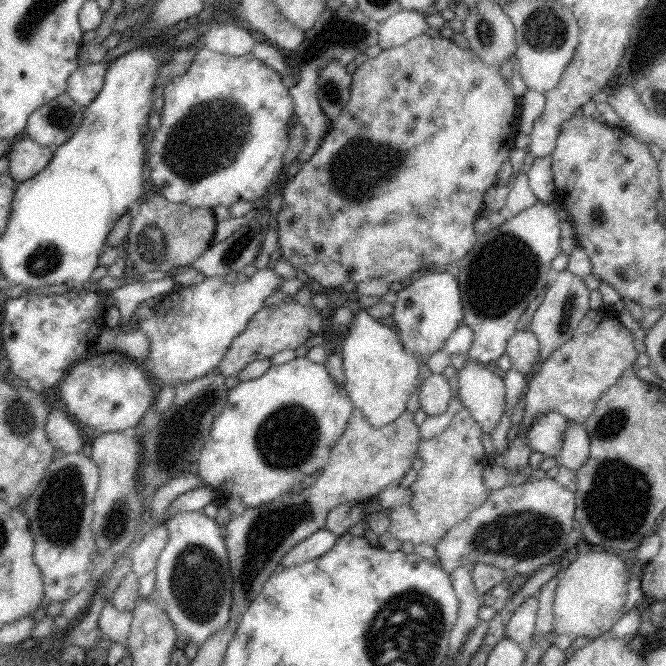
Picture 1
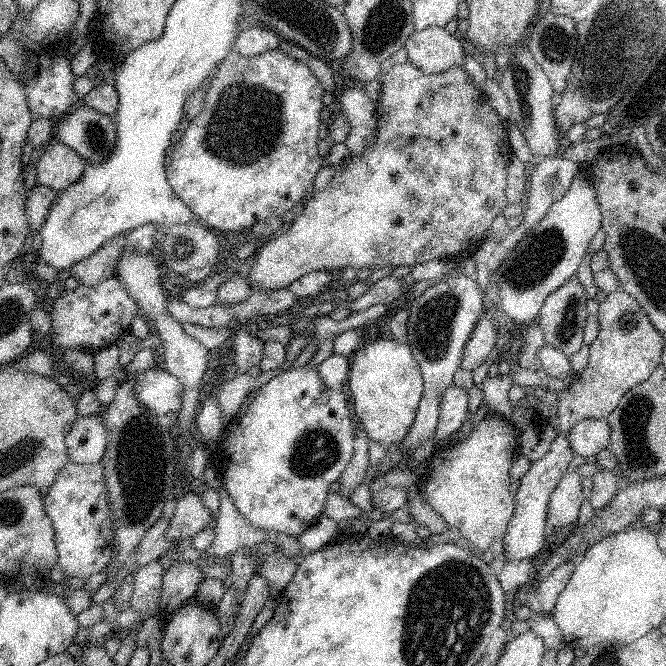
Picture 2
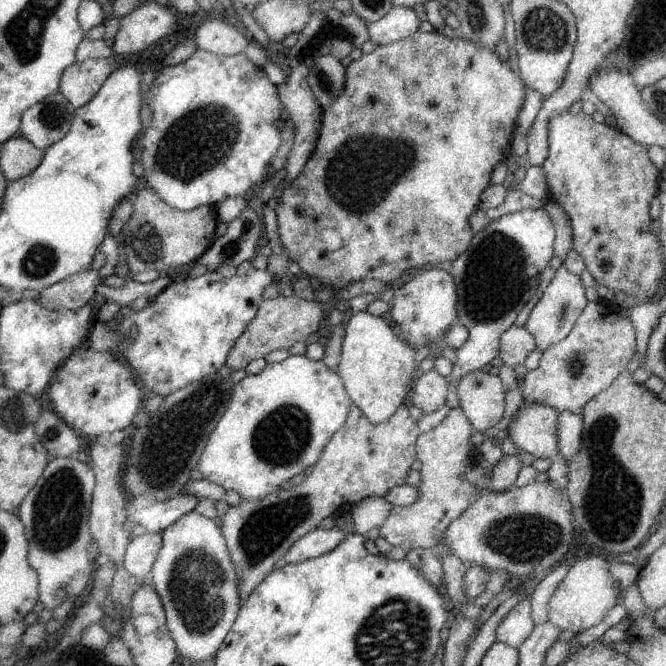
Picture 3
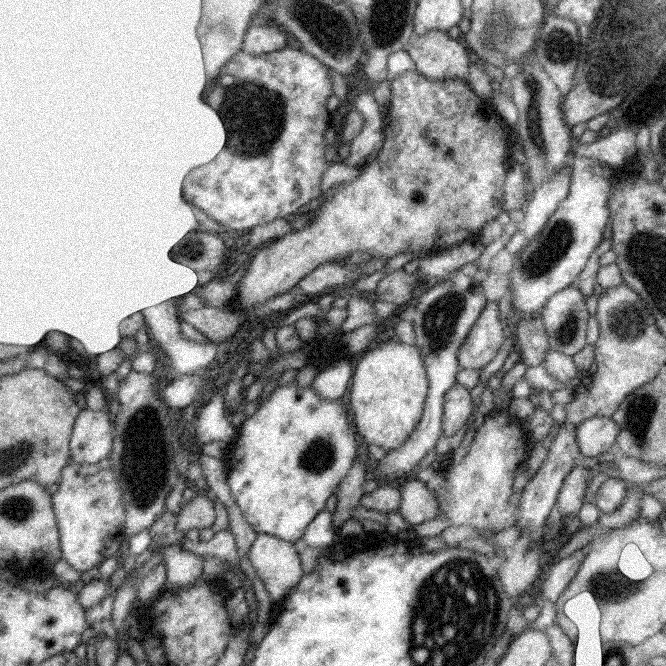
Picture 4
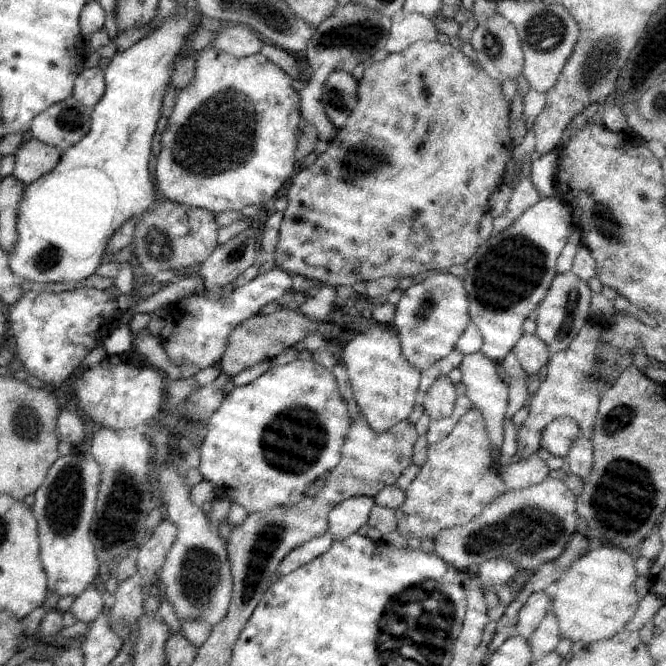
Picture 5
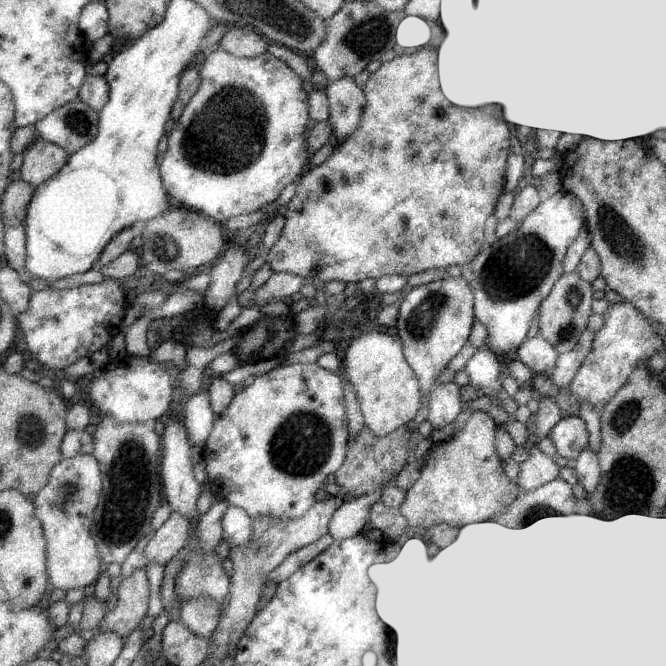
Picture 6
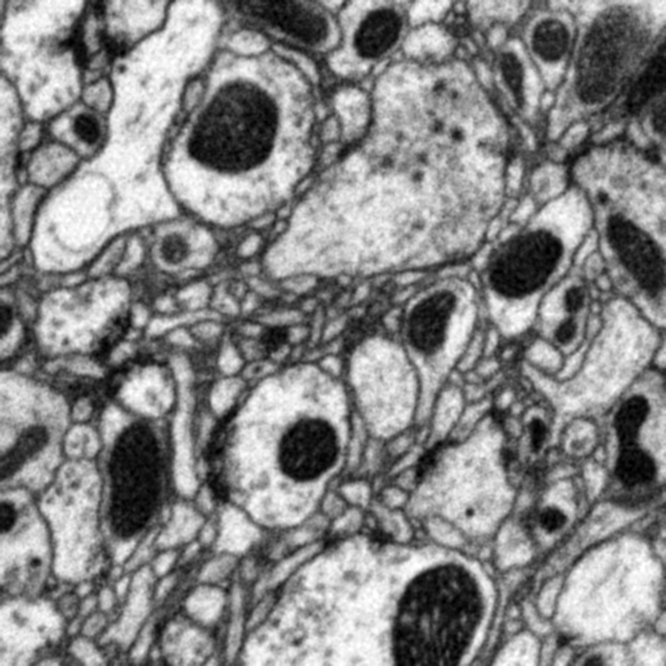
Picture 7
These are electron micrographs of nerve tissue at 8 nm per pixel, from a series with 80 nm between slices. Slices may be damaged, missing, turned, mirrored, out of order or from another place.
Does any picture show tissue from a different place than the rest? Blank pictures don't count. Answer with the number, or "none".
none

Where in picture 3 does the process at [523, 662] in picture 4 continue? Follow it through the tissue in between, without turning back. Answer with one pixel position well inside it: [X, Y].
[501, 661]

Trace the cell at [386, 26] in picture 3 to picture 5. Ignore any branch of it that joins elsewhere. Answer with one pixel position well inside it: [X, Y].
[413, 28]

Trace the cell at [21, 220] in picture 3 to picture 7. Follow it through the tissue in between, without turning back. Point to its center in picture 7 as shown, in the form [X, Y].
[123, 188]

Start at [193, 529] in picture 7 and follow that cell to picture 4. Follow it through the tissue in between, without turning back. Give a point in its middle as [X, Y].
[201, 513]

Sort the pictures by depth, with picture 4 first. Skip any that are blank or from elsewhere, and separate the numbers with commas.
4, 2, 7, 6, 5, 1, 3

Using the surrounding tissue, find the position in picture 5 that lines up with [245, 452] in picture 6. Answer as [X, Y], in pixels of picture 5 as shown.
[245, 452]

